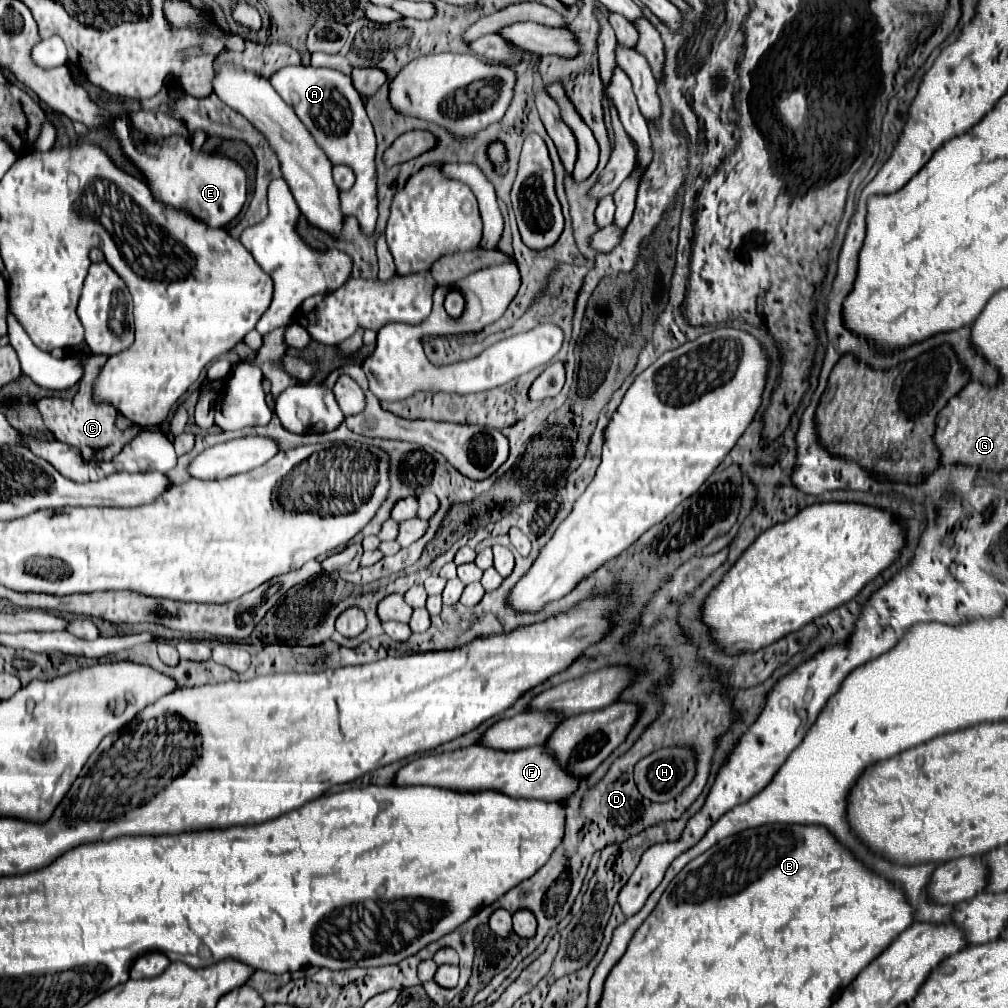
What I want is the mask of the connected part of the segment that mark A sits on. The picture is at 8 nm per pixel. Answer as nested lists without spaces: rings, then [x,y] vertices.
[[[285,66],[269,76],[271,86],[279,96],[295,110],[299,120],[307,126],[319,148],[327,154],[333,164],[349,166],[357,182],[349,191],[340,193],[343,216],[355,216],[363,234],[373,232],[377,224],[377,174],[375,174],[375,134],[373,126],[365,114],[363,100],[353,88],[351,78],[343,72],[331,68],[313,68],[313,66]]]

